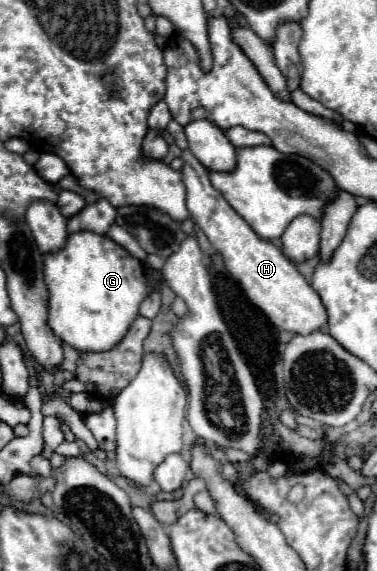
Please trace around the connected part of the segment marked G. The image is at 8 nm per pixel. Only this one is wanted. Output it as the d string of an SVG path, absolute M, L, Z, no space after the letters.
M95 232L69 234L67 244L59 252L45 256L45 284L49 288L51 330L61 342L79 352L105 352L113 348L113 344L119 344L133 320L139 316L139 304L147 296L141 260L133 258L125 248L109 240L109 236Z

